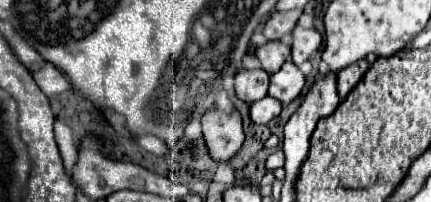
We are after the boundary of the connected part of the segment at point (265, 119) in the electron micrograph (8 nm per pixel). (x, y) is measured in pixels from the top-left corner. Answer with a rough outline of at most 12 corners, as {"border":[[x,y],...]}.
{"border":[[273,97],[251,105],[251,119],[267,125],[279,113],[281,103]]}

